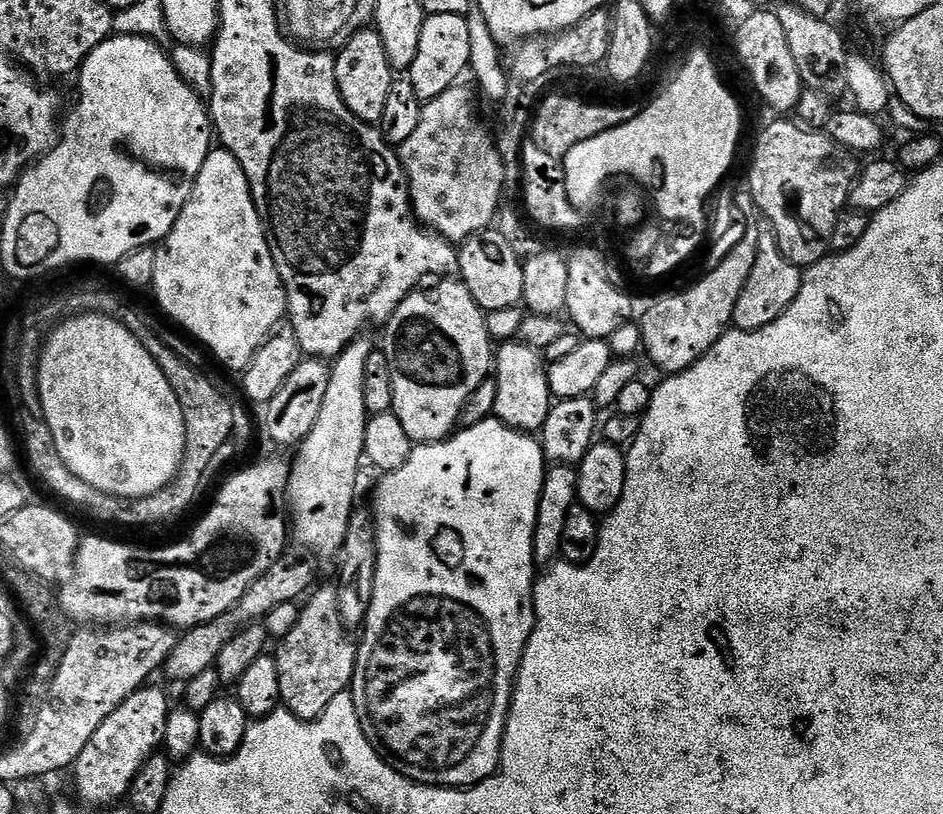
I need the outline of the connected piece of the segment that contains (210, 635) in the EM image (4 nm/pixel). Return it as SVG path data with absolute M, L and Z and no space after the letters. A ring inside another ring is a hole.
M281 562L275 564L270 570L266 570L266 574L262 574L262 578L252 583L250 590L242 594L240 601L229 612L222 614L217 620L210 621L209 624L199 624L196 628L187 629L177 639L166 665L169 678L187 682L194 679L196 675L202 674L203 671L211 669L216 663L222 646L235 632L239 632L240 629L248 627L253 622L263 621L275 607L282 606L283 603L297 603L300 600L299 596L303 597L313 587L312 579L315 576L315 570L308 564Z

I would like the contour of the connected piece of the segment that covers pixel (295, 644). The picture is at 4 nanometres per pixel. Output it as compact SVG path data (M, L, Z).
M318 588L307 597L308 605L300 608L297 624L279 641L280 649L274 652L281 705L305 722L321 719L329 711L327 708L349 691L356 665L357 641L347 636L336 589Z

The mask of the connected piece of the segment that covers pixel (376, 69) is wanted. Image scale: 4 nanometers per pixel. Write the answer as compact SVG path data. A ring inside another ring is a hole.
M375 27L361 28L346 42L344 48L335 53L336 81L338 94L342 102L364 124L379 125L382 110L386 110L386 97L390 94L390 86L394 79L394 69L386 58L386 50L382 46L382 38Z

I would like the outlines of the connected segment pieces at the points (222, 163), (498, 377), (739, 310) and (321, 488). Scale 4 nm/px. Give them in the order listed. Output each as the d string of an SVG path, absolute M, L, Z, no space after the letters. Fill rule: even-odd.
M213 147L202 162L202 170L192 183L188 201L156 252L150 288L156 291L161 310L174 323L181 324L194 339L201 340L228 368L247 369L257 350L281 327L288 310L284 284L274 266L264 223L254 206L246 174L238 158L224 147Z
M504 342L494 352L494 379L496 381L495 419L508 428L536 434L543 429L546 414L550 414L554 397L548 385L548 368L541 351L519 342Z
M770 226L760 228L758 234L758 254L738 302L734 302L732 324L744 332L760 332L772 327L772 323L798 298L802 272L797 265L791 264L782 254L775 230Z
M358 338L344 348L342 354L331 361L332 377L326 386L326 399L322 401L322 414L314 422L314 430L299 445L300 452L294 459L292 483L289 485L290 508L294 513L294 540L308 548L325 548L335 553L344 544L348 533L348 523L354 511L356 500L356 474L360 470L360 460L365 459L364 443L370 410L366 406L366 378L374 359L372 344L368 338Z

